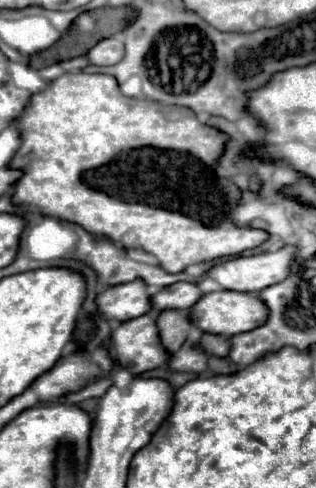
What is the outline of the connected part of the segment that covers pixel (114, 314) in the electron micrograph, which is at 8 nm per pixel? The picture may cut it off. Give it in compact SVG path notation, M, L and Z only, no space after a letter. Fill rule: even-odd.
M141 280L111 286L97 294L95 306L105 320L133 320L151 310L149 294Z

